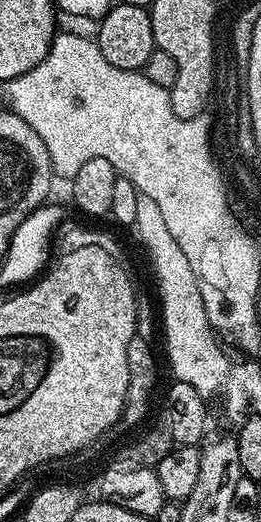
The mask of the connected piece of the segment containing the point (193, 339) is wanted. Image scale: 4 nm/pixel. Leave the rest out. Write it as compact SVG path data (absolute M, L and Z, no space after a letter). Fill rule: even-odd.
M139 195L136 221L133 230L138 231L146 246L146 255L154 266L154 279L158 282L158 299L162 302L162 331L166 334L166 355L170 358L173 378L179 383L195 383L196 373L206 373L215 367L218 360L220 340L214 333L208 317L204 313L204 297L200 297L200 285L188 257L184 257L180 245L168 233L164 216L152 197ZM218 351L218 352L217 352Z

